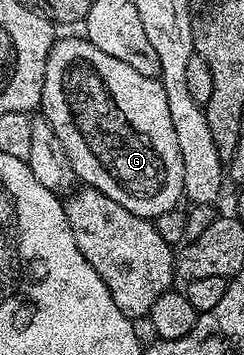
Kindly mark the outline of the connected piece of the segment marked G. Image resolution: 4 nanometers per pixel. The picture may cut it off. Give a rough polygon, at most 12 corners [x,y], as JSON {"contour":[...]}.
{"contour":[[76,36],[39,111],[77,181],[154,221],[184,196],[166,90]]}

